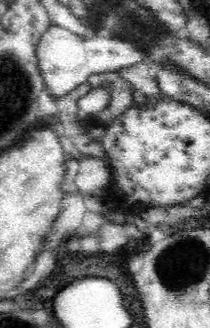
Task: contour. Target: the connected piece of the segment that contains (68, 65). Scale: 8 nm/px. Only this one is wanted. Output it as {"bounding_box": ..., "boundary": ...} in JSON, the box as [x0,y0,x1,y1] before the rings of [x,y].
{"bounding_box":[37,23,146,100],"boundary":[[[53,23],[38,41],[37,56],[45,89],[53,100],[84,84],[90,78],[90,74],[118,72],[146,61],[146,55],[142,53],[141,48],[125,38],[92,35],[82,39],[74,32],[55,26]]]}

